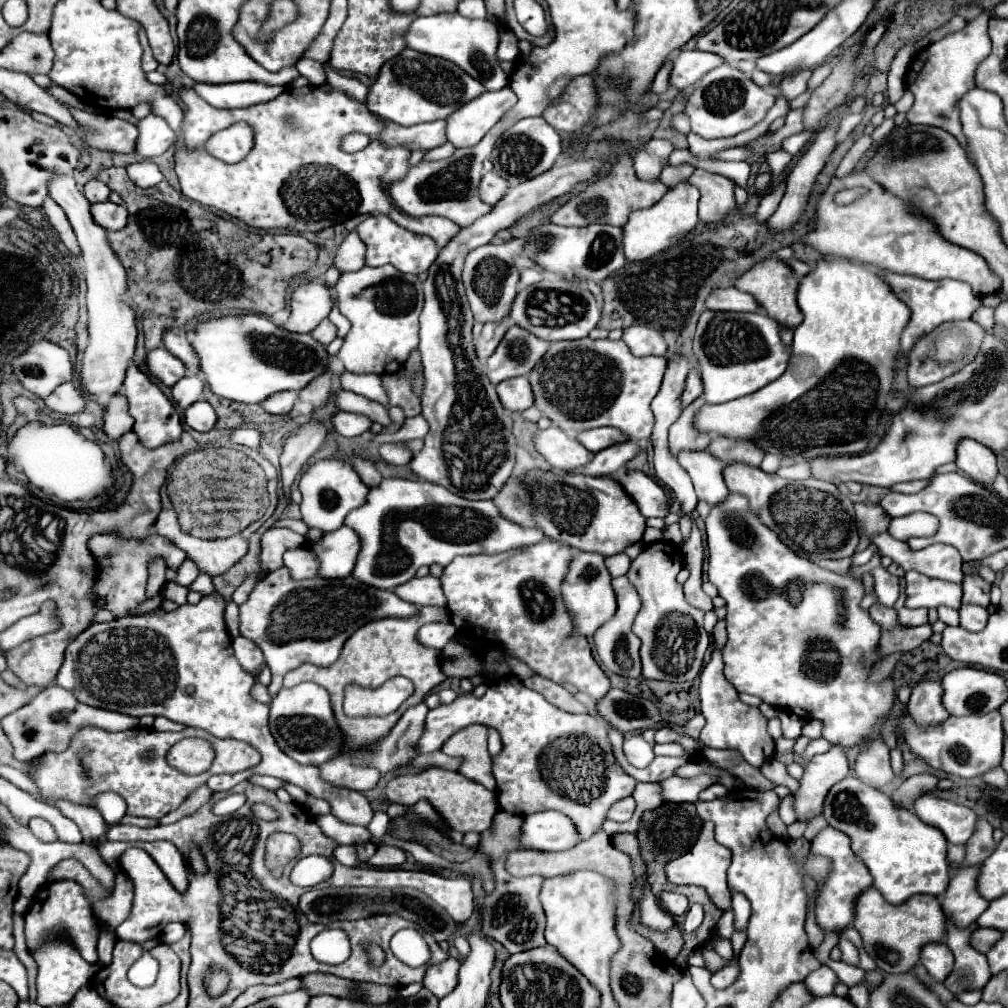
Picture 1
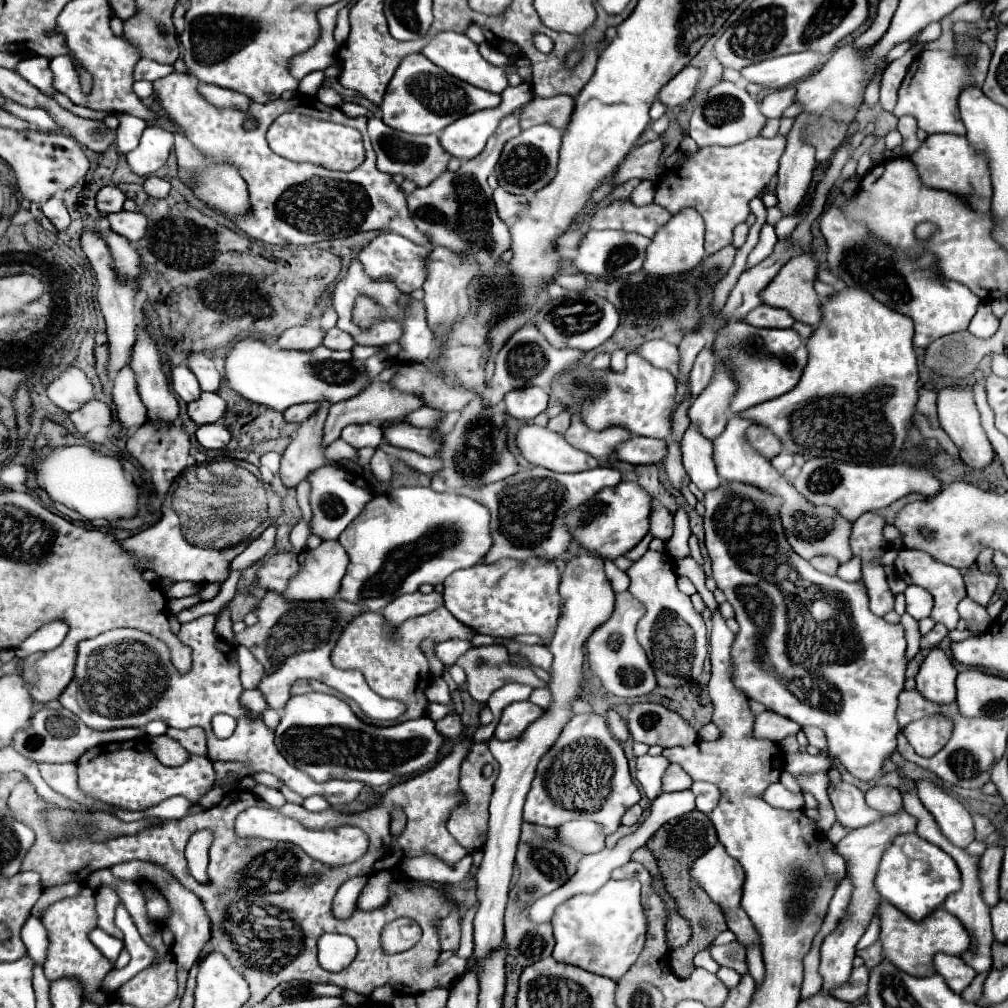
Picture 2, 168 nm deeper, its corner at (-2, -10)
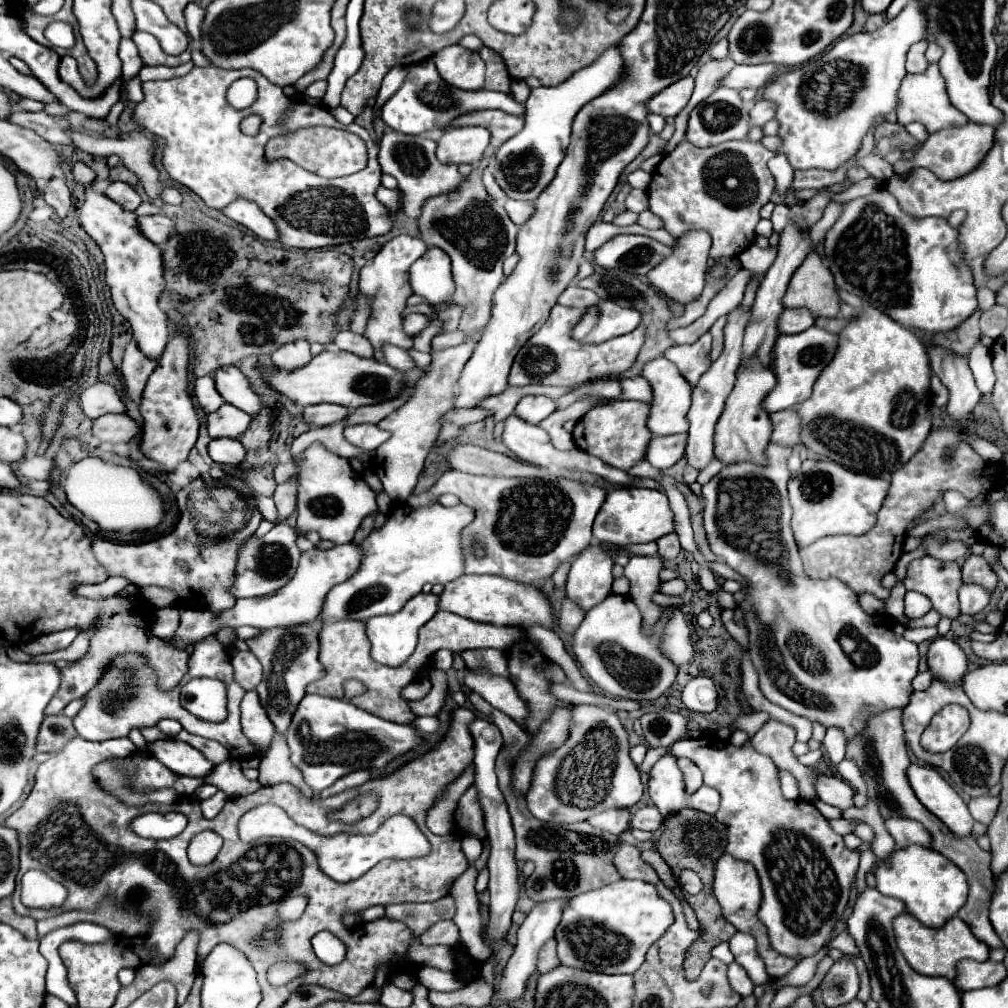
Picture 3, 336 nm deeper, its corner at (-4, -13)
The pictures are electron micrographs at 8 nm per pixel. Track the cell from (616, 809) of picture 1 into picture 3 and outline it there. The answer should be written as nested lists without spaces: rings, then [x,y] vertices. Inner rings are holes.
[[[653,805],[635,811],[631,817],[631,827],[643,829],[643,831],[657,831],[661,827],[661,823],[663,823],[663,819],[661,819],[657,807],[653,807]]]

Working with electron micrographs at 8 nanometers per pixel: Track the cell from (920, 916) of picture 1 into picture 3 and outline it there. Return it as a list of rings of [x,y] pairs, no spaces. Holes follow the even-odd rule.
[[[901,913],[893,919],[893,931],[897,939],[897,947],[911,965],[921,975],[939,975],[947,979],[955,979],[955,965],[961,959],[975,959],[975,961],[987,961],[989,959],[989,947],[981,943],[969,929],[967,923],[963,923],[959,917],[951,917],[943,927],[929,929],[921,925],[913,915]]]

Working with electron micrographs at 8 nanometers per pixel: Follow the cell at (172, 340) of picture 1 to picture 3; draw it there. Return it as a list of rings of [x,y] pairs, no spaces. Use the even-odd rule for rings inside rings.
[[[225,365],[219,367],[213,373],[213,381],[215,381],[215,389],[217,393],[231,405],[239,407],[241,411],[249,413],[249,415],[257,415],[261,409],[261,401],[259,397],[249,389],[249,381],[245,379],[245,375],[233,367],[233,365]]]

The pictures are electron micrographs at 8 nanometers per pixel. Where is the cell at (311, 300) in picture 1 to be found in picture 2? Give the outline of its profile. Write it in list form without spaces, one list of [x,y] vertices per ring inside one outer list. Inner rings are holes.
[[[289,328],[279,336],[277,346],[283,350],[313,350],[321,344],[323,336],[323,330],[317,328]]]

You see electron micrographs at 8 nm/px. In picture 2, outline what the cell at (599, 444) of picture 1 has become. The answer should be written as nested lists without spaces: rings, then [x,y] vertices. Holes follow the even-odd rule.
[[[633,436],[631,440],[619,444],[615,458],[629,464],[659,464],[667,456],[667,442],[655,438]]]

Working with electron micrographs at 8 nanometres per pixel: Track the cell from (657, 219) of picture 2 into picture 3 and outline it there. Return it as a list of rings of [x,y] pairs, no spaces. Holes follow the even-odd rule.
[[[649,209],[639,215],[639,221],[637,223],[641,227],[645,227],[645,229],[661,229],[663,227],[663,219],[659,215],[655,215],[653,211],[649,211]]]

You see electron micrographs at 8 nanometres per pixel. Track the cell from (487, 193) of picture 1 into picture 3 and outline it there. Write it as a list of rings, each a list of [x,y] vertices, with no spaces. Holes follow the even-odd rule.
[[[507,199],[503,203],[503,207],[515,225],[525,223],[525,219],[529,219],[529,215],[533,213],[533,203],[523,203],[523,201],[515,201],[515,199]]]

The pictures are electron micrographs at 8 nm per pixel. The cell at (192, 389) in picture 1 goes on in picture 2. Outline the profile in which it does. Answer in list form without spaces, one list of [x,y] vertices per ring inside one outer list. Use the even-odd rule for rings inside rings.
[[[203,392],[199,400],[195,400],[195,402],[191,402],[187,406],[187,412],[197,424],[223,422],[225,420],[225,412],[227,412],[227,402],[219,394]]]

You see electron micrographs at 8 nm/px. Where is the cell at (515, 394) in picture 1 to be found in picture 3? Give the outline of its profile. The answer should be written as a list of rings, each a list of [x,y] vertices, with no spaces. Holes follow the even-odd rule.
[[[527,395],[527,397],[523,397],[517,403],[517,407],[515,407],[513,413],[517,417],[521,417],[523,421],[537,425],[545,417],[549,417],[555,409],[557,409],[557,405],[549,397],[543,397],[543,395]]]

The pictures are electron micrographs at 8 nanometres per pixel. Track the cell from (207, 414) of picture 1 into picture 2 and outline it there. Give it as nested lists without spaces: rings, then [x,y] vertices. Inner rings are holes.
[[[203,424],[197,430],[197,442],[205,450],[225,450],[231,440],[231,432],[223,424]]]

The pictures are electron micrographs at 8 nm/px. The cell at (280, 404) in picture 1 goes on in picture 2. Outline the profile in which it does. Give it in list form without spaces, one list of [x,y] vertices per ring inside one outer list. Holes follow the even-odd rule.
[[[317,402],[313,404],[295,404],[291,408],[287,408],[283,414],[285,414],[285,420],[287,422],[303,422],[307,420],[307,416],[311,416],[311,412],[315,412],[319,408]]]

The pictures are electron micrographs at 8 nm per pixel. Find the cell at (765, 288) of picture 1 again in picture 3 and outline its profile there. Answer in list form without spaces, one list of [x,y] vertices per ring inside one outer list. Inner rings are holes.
[[[811,251],[793,273],[783,307],[807,307],[813,317],[835,317],[839,313],[839,297],[833,275],[827,271],[819,253]],[[827,293],[827,299],[825,299]]]

